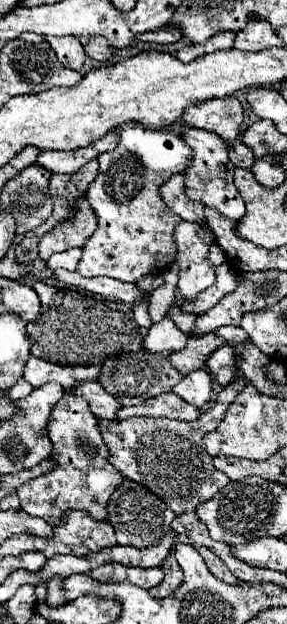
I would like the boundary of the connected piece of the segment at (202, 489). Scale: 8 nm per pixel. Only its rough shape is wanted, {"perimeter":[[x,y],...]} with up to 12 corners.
{"perimeter":[[237,326],[213,334],[237,376],[195,422],[99,420],[109,462],[175,514],[195,512],[229,478],[203,436],[247,386]]}

